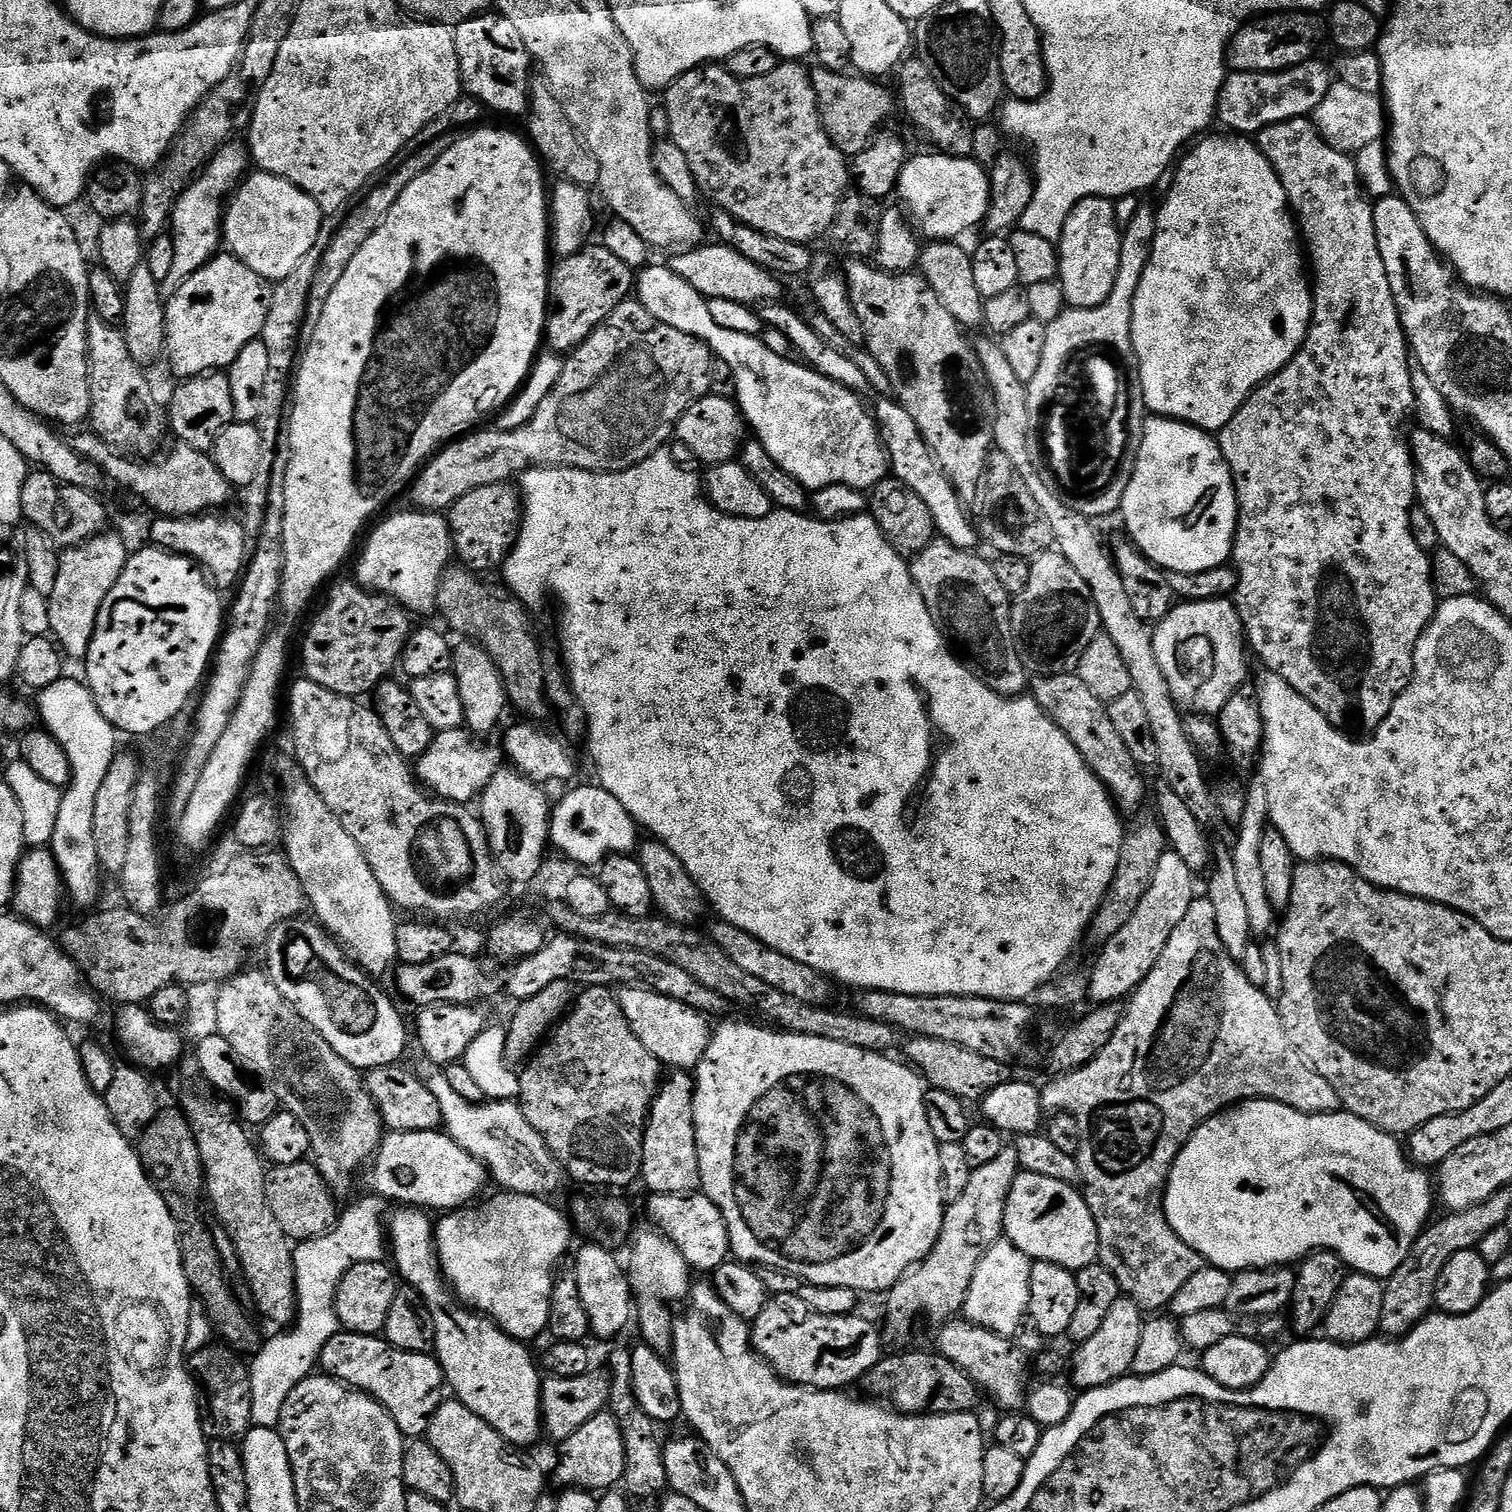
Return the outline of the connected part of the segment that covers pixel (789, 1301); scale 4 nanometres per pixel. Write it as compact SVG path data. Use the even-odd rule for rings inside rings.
M781 1291L779 1294L773 1295L768 1301L766 1310L762 1310L762 1314L758 1314L758 1318L751 1321L750 1331L752 1334L752 1349L765 1360L769 1366L779 1374L781 1380L787 1380L790 1384L801 1384L807 1388L823 1388L825 1390L844 1390L855 1382L863 1381L864 1375L870 1371L871 1368L882 1359L882 1332L879 1327L876 1328L867 1320L866 1317L860 1316L861 1314L853 1314L851 1316L823 1316L814 1310L810 1310L810 1306L806 1306L806 1302L802 1302L802 1298L795 1291L787 1292Z

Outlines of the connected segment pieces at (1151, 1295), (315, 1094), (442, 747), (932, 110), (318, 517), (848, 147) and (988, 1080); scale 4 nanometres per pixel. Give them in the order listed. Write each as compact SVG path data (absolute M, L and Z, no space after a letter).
M1197 898L1192 901L1190 910L1186 910L1186 918L1182 918L1182 922L1174 926L1174 934L1170 934L1170 942L1166 942L1166 950L1162 950L1154 970L1146 974L1146 978L1136 987L1127 1004L1120 1025L1114 1030L1110 1042L1106 1042L1104 1049L1089 1064L1083 1064L1078 1070L1049 1079L1049 1084L1043 1085L1040 1097L1049 1113L1069 1112L1070 1115L1078 1118L1078 1127L1082 1130L1082 1146L1075 1157L1083 1184L1082 1192L1090 1206L1090 1214L1094 1214L1094 1222L1098 1226L1098 1246L1100 1247L1098 1263L1106 1266L1110 1274L1114 1274L1121 1293L1127 1299L1133 1300L1145 1313L1156 1314L1167 1309L1181 1286L1193 1274L1198 1274L1198 1270L1206 1266L1206 1261L1194 1249L1186 1246L1182 1238L1178 1238L1178 1234L1172 1229L1164 1213L1164 1192L1168 1188L1168 1176L1172 1173L1178 1154L1186 1146L1186 1142L1192 1137L1198 1125L1205 1124L1210 1117L1223 1112L1225 1108L1230 1108L1234 1104L1243 1104L1245 1100L1282 1102L1307 1116L1338 1112L1341 1111L1342 1105L1334 1086L1330 1086L1330 1082L1326 1082L1322 1074L1315 1072L1312 1065L1300 1055L1294 1042L1290 1042L1290 1034L1286 1034L1282 1026L1280 1009L1274 1000L1267 996L1263 987L1253 977L1244 973L1243 967L1232 960L1230 954L1226 954L1226 946L1222 946L1222 938L1218 938L1214 906L1206 898Z
M248 971L219 985L215 1031L238 1050L250 1070L274 1086L283 1111L294 1114L306 1126L311 1159L328 1187L337 1197L348 1196L352 1192L352 1175L375 1157L386 1135L365 1077L361 1069L334 1054L330 1042L292 1009L267 971Z
M462 727L436 732L428 749L415 761L414 771L416 779L433 796L468 806L483 793L490 778L494 778L494 774L501 767L501 749L499 747L491 748L488 742L474 742L467 727Z
M908 58L901 63L898 69L898 77L900 76L900 96L898 92L898 104L904 107L904 112L908 115L908 120L920 132L925 132L932 139L932 144L937 153L945 156L963 156L971 157L974 150L974 121L966 114L966 110L962 110L962 106L958 106L946 94L946 90L942 90L942 86L938 86L938 82L934 82L934 74L930 74L930 70L926 67L926 62L922 62L919 58Z
M484 127L461 135L456 144L450 146L450 150L446 150L446 154L442 154L442 158L438 158L430 170L426 170L426 174L418 174L418 178L414 178L414 182L402 190L402 198L394 202L382 226L378 226L378 230L366 238L362 250L358 250L350 266L346 266L346 274L342 274L338 287L326 302L326 311L322 314L322 322L318 322L314 342L307 344L299 357L294 373L294 399L286 420L286 434L290 438L292 453L286 470L284 573L278 601L282 612L284 608L288 616L303 614L304 607L311 602L320 583L328 579L331 581L332 572L338 571L340 563L351 554L356 535L365 531L364 523L391 496L399 494L400 487L404 483L407 485L417 475L421 465L437 449L471 433L483 416L503 409L519 393L541 351L539 348L540 344L542 348L542 337L546 332L550 299L550 204L546 199L546 188L544 192L545 173L531 143L523 135L515 136L500 128Z
M817 67L812 72L814 94L818 100L818 110L820 111L826 134L830 134L834 146L838 146L838 150L842 150L845 156L849 158L857 156L859 152L867 148L869 142L887 125L884 123L887 122L888 115L892 112L892 104L894 108L894 96L893 93L891 96L880 84L883 83L867 76L849 74L848 72L831 72L821 67Z
M925 1036L911 1037L904 1046L907 1061L925 1078L933 1088L946 1090L966 1102L983 1101L984 1096L992 1089L1012 1078L1011 1067L1002 1065L996 1059L974 1054L965 1047L941 1039L926 1038Z

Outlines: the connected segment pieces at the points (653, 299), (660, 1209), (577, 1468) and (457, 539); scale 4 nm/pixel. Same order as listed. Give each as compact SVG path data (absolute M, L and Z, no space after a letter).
M654 264L645 267L635 281L634 292L639 303L643 304L650 315L658 318L658 322L666 326L674 326L674 330L682 330L682 334L690 334L694 338L703 340L715 359L726 362L726 366L734 370L736 383L734 399L744 414L747 427L751 431L752 428L756 431L753 432L755 439L759 440L766 454L770 454L770 458L774 458L774 462L778 462L778 466L786 470L786 474L790 474L803 488L809 490L835 484L871 490L886 479L890 472L888 451L880 440L880 429L875 415L870 411L869 405L867 408L860 401L863 399L857 393L818 374L804 362L778 358L778 354L766 350L764 341L759 335L751 336L718 326L717 322L714 322L713 315L710 314L708 301L702 294L698 294L698 290L694 290L694 286L690 286L690 282L678 278L672 267L664 265L663 268L660 264Z
M703 1194L686 1196L653 1195L648 1204L648 1212L652 1215L651 1223L663 1232L678 1246L678 1250L686 1258L689 1268L697 1273L715 1273L723 1264L729 1263L732 1247L730 1234L726 1230L726 1218L722 1218L722 1210L710 1202Z
M611 1411L599 1412L586 1426L581 1426L570 1434L570 1438L559 1441L560 1461L556 1464L556 1480L564 1490L579 1490L593 1494L603 1494L615 1489L623 1481L626 1470L626 1442L622 1438L622 1430L618 1430L618 1422L612 1417Z
M508 482L482 486L458 498L458 502L453 504L447 513L446 519L452 526L455 559L469 572L488 574L484 572L490 571L491 568L503 569L505 558L516 546L522 519L522 497Z

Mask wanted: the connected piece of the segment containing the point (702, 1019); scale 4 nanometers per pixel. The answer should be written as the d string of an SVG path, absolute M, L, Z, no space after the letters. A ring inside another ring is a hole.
M621 987L618 992L618 999L626 1022L630 1022L630 1030L638 1038L638 1042L642 1042L642 1046L646 1046L646 1050L650 1050L650 1054L654 1054L654 1058L660 1060L661 1065L672 1070L694 1070L703 1062L714 1031L713 1025L711 1023L708 1025L709 1017L705 1013L694 1010L674 998L654 994L648 988Z

